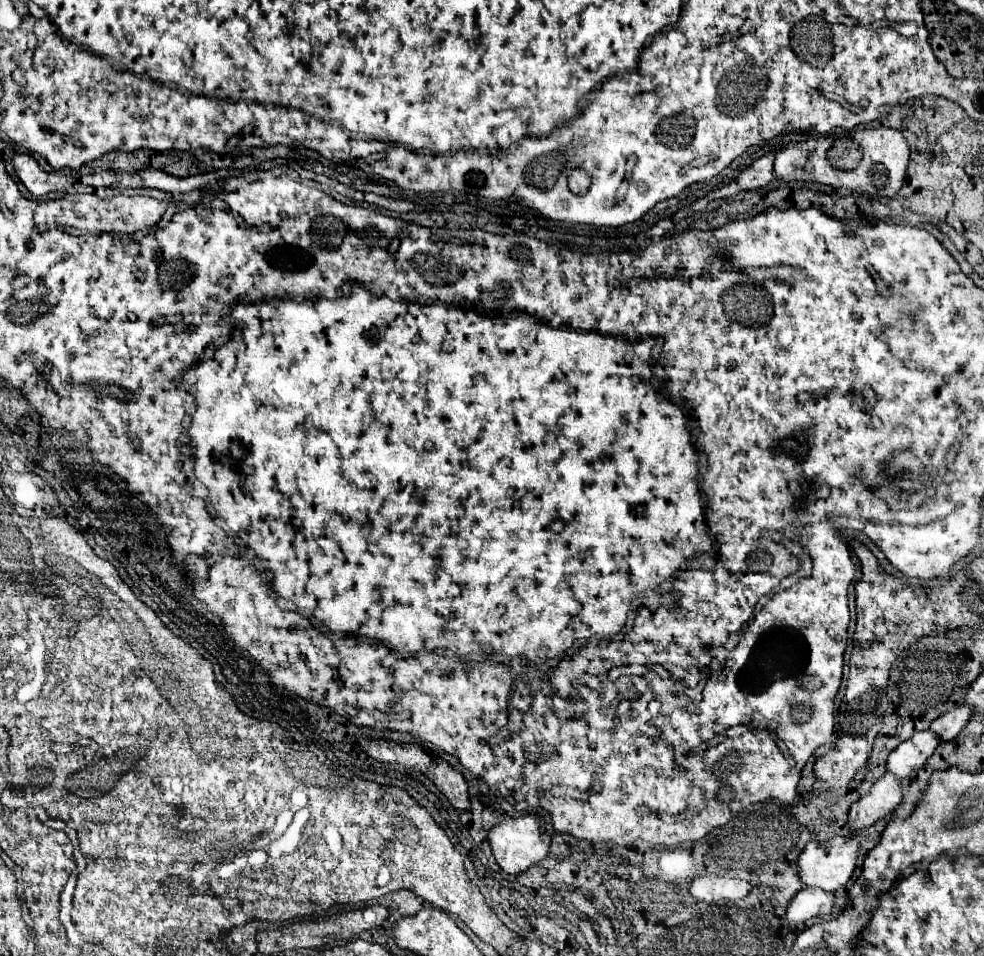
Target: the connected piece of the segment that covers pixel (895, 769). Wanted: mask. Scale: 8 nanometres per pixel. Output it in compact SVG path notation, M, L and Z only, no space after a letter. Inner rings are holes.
M932 730L916 732L910 740L904 740L896 750L890 752L886 770L900 780L910 776L910 772L920 770L926 764L926 760L934 754L938 742L940 740Z

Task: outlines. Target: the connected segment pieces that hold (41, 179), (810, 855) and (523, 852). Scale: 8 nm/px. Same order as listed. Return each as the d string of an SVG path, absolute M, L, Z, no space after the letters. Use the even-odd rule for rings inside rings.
M16 154L12 158L16 176L20 178L20 182L36 196L46 196L50 192L68 192L74 188L76 178L66 178L66 174L62 172L44 172L38 162L28 156L28 154Z
M834 836L826 842L808 842L802 850L802 854L796 860L796 868L798 868L798 876L804 882L804 886L812 886L812 888L822 888L826 892L836 892L838 888L846 886L846 882L850 880L854 868L856 868L856 858L858 858L858 840L856 838L848 838L848 836Z
M526 814L526 816L504 820L504 822L496 824L490 830L488 840L490 840L490 846L492 846L492 852L494 852L498 866L508 874L520 874L520 872L528 870L530 866L544 860L548 856L548 850L550 850L550 836L544 830L542 818L536 814Z

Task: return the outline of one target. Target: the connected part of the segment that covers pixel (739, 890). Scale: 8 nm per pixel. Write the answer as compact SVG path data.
M700 876L690 884L690 896L694 900L702 900L708 904L716 904L720 900L736 900L744 898L750 892L750 882L724 878L724 876Z

